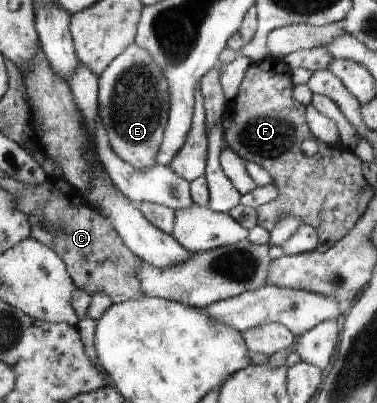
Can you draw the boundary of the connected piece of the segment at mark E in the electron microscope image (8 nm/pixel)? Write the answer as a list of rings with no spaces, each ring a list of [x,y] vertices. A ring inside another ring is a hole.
[[[138,43],[131,44],[126,52],[123,52],[116,60],[113,60],[113,62],[109,64],[109,67],[101,76],[100,80],[100,114],[104,123],[105,131],[107,131],[111,149],[115,154],[117,154],[117,156],[119,156],[119,158],[126,161],[128,164],[134,165],[137,169],[151,169],[154,165],[159,165],[156,162],[156,159],[160,149],[162,148],[168,120],[170,118],[170,111],[172,108],[171,96],[170,82],[167,81],[166,74],[162,70],[162,67],[156,62],[156,59]]]

